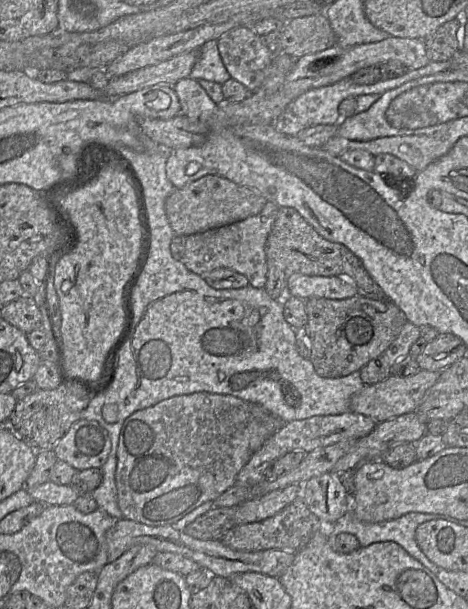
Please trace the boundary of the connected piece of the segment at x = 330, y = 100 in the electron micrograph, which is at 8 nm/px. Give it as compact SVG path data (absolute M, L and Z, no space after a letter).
M451 60L441 62L430 61L426 66L417 69L409 69L406 73L397 78L379 80L371 85L357 84L351 77L345 78L332 85L313 88L306 91L288 106L288 110L290 110L305 127L317 125L338 125L340 123L339 105L345 98L356 97L355 114L359 114L367 111L384 92L397 88L414 79L433 75L449 69L451 69Z

